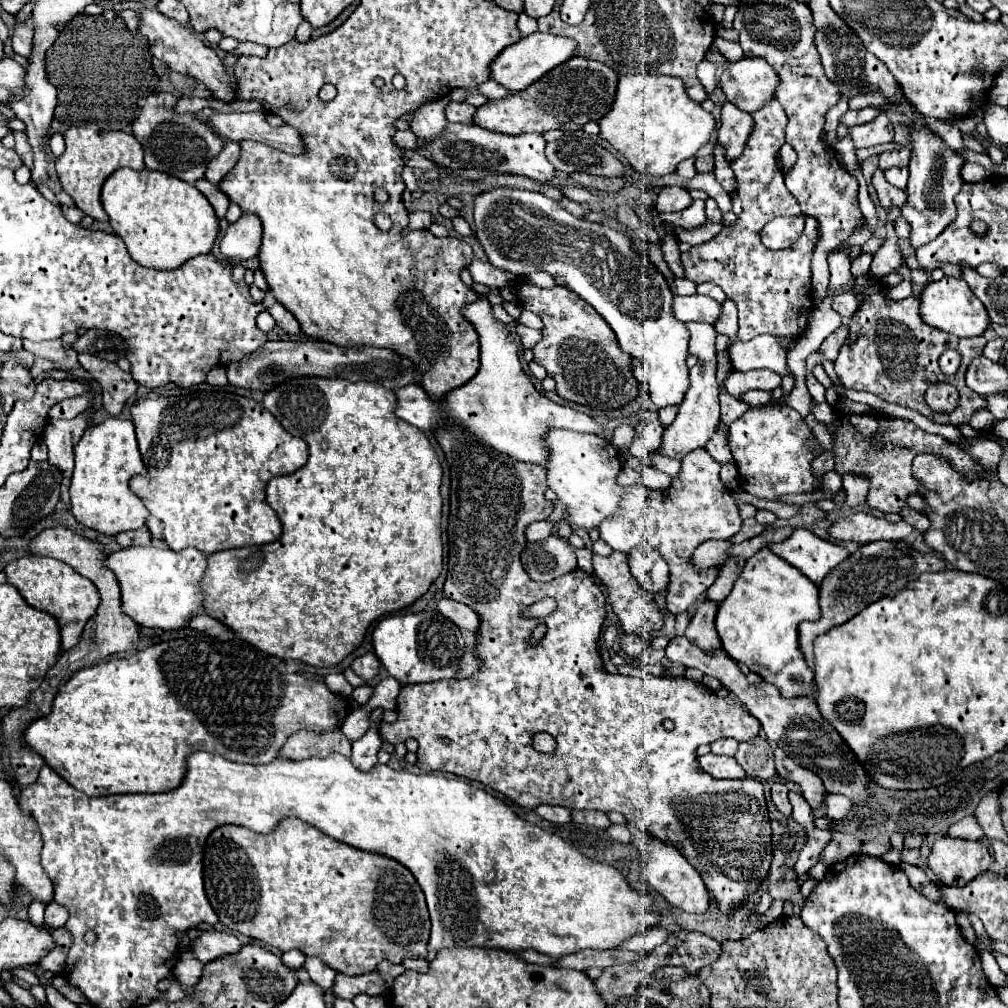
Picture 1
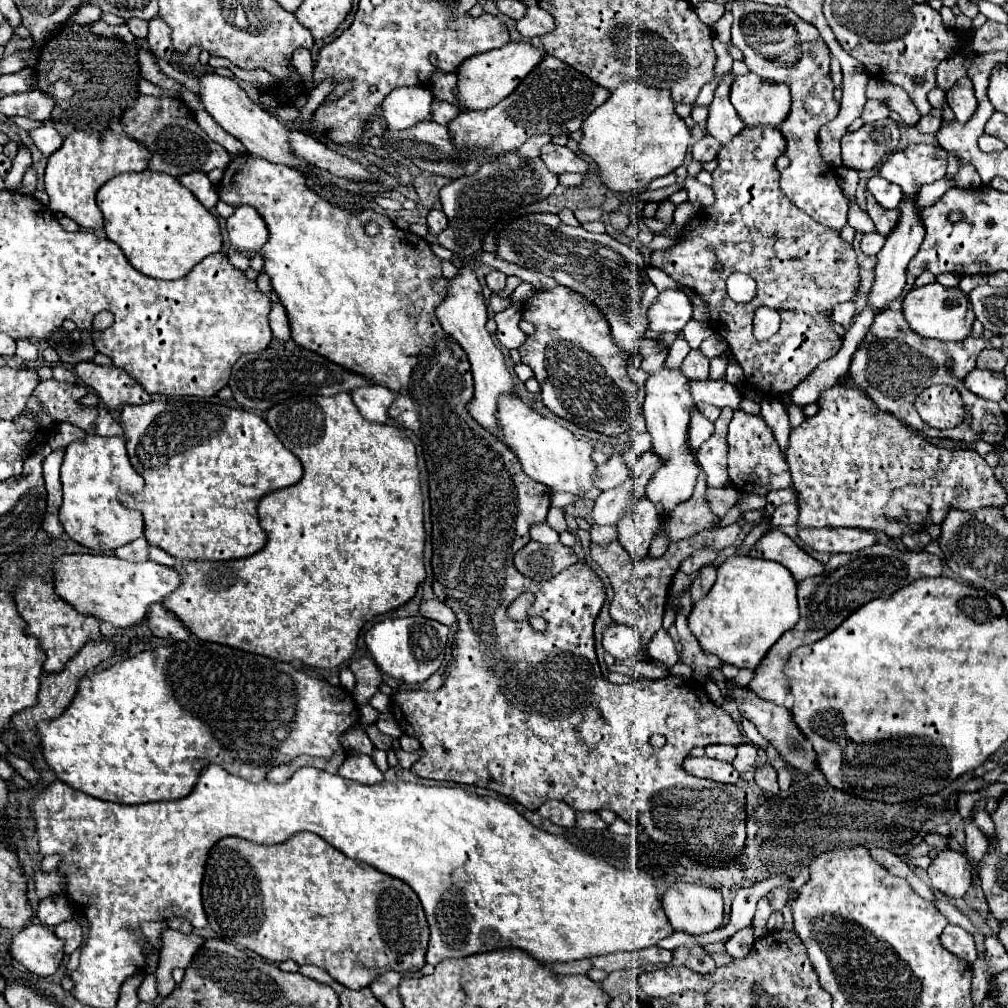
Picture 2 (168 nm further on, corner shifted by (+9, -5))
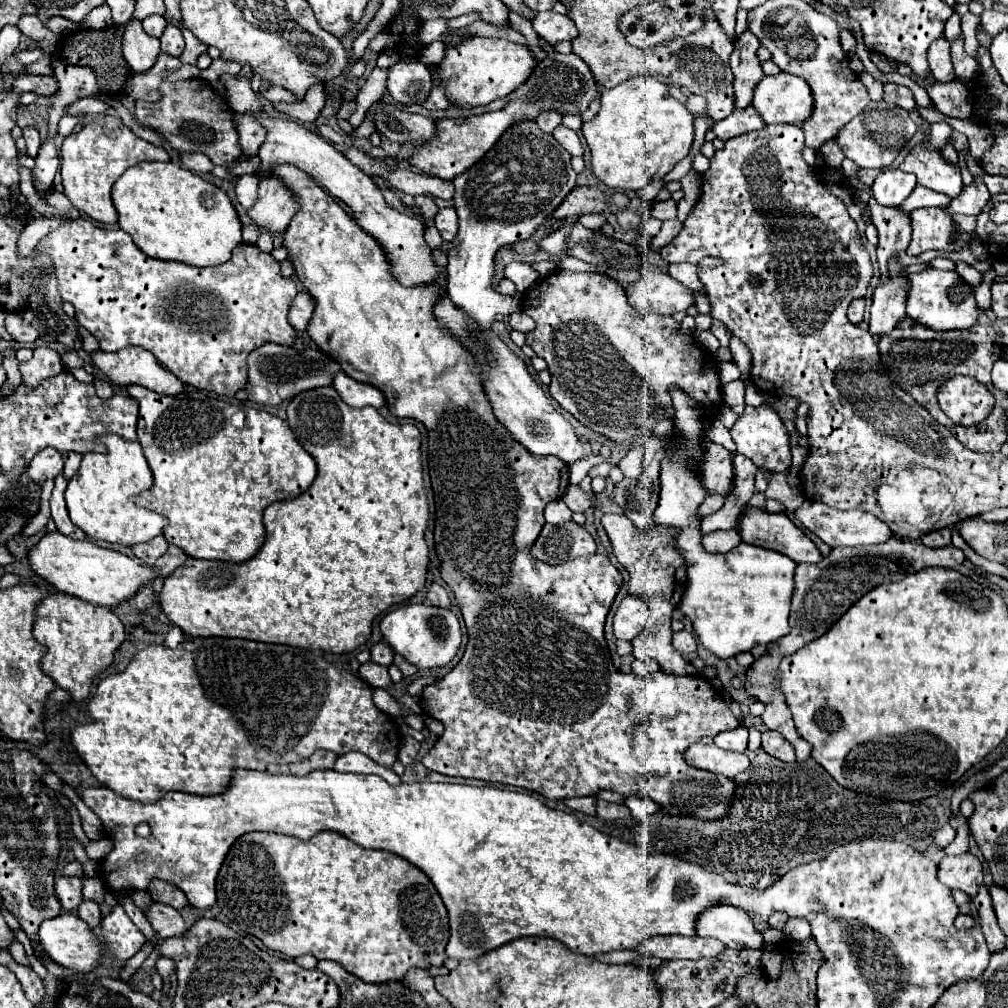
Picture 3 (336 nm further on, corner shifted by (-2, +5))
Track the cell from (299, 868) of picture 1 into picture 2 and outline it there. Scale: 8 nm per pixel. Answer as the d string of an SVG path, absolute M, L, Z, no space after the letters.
M298 832L292 838L288 838L286 842L274 844L274 846L254 844L254 842L248 842L244 838L236 838L236 836L228 836L228 838L218 840L212 846L208 862L206 862L206 872L204 872L204 880L202 880L202 904L204 904L204 912L208 916L210 928L216 934L220 934L220 938L224 938L228 942L236 942L236 944L260 954L262 958L272 960L272 962L284 962L284 960L292 958L298 964L320 966L336 982L340 982L340 984L344 984L346 988L352 988L352 990L360 990L360 988L370 986L370 982L378 974L384 974L388 970L416 972L426 964L424 954L426 954L426 948L428 948L430 932L428 932L424 910L420 906L420 900L418 900L416 892L406 882L402 882L398 878L392 878L392 876L388 876L388 874L384 874L384 872L380 872L380 870L376 870L368 864L362 864L362 862L356 862L356 860L344 856L340 850L336 850L334 846L330 846L328 842L324 842L320 836L316 836L312 832Z

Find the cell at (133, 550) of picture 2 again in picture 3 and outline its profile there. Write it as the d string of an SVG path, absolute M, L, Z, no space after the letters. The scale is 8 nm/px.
M157 536L157 538L153 538L153 540L149 540L149 542L145 542L145 544L135 544L131 550L133 550L133 554L143 562L143 564L155 564L155 560L159 558L159 556L163 556L165 552L167 552L167 540L163 538L163 536Z

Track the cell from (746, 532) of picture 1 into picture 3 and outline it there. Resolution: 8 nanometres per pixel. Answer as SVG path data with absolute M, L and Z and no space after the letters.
M603 514L601 518L603 528L609 534L613 554L629 572L629 594L643 598L649 604L649 620L643 632L633 640L633 654L639 660L655 660L661 666L661 672L675 674L675 676L699 676L699 672L685 662L677 650L671 646L671 612L677 608L679 598L685 592L685 566L679 552L673 546L673 530L657 526L647 532L639 532L639 528L623 514Z

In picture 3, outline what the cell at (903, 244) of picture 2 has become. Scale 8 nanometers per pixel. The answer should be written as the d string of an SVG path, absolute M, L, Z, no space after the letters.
M891 262L893 280L889 284L879 284L873 294L869 332L873 336L883 336L891 332L905 318L905 300L909 292L909 282L905 268Z

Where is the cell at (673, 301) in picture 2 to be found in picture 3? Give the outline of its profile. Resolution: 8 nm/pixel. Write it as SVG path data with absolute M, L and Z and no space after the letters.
M647 272L641 282L627 286L627 300L641 316L669 314L687 310L695 304L693 292L663 272Z

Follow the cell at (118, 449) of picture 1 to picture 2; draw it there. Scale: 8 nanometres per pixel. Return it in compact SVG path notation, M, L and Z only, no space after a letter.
M86 436L84 440L68 444L60 480L64 486L64 500L58 516L66 534L78 544L106 552L144 534L140 512L118 502L118 492L138 492L144 488L142 476L134 472L128 460L122 436Z

